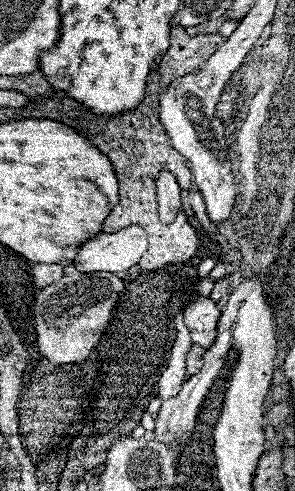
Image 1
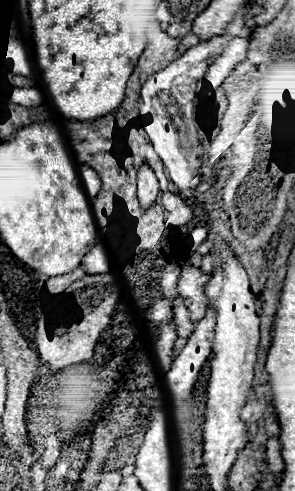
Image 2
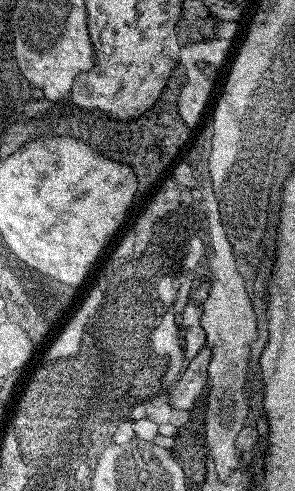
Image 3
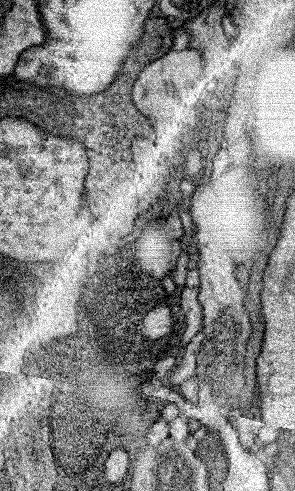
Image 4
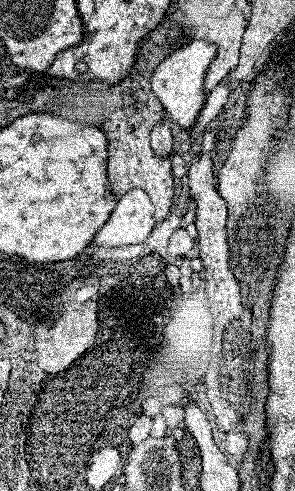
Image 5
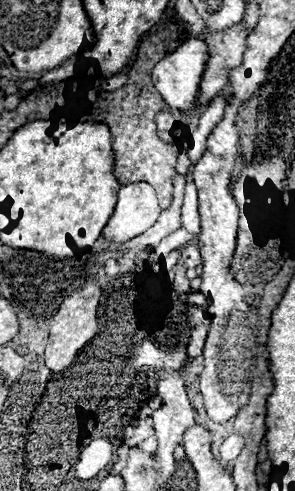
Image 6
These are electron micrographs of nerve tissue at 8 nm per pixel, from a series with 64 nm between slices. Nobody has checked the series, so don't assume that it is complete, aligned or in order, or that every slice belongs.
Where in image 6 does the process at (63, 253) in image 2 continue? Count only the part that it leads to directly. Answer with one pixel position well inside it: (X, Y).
(53, 187)

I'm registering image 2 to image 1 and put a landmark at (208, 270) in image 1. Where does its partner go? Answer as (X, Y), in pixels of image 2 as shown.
(201, 238)

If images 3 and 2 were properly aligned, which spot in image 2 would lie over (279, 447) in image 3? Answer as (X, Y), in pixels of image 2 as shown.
(288, 452)

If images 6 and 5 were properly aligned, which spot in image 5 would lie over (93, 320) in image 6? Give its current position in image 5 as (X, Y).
(93, 326)

